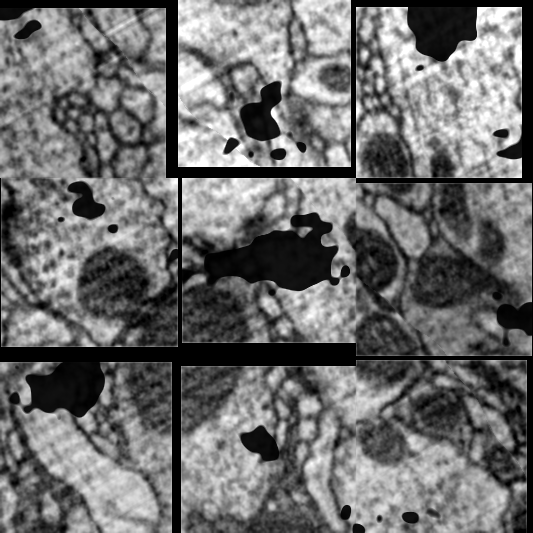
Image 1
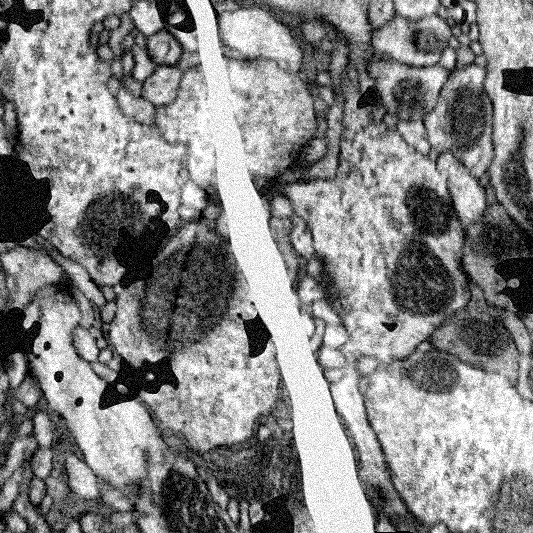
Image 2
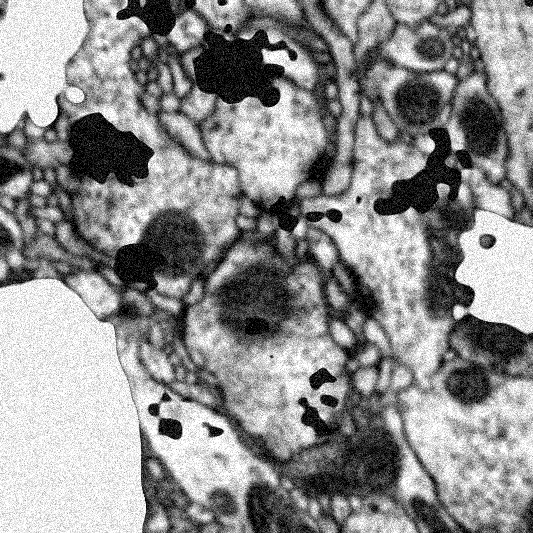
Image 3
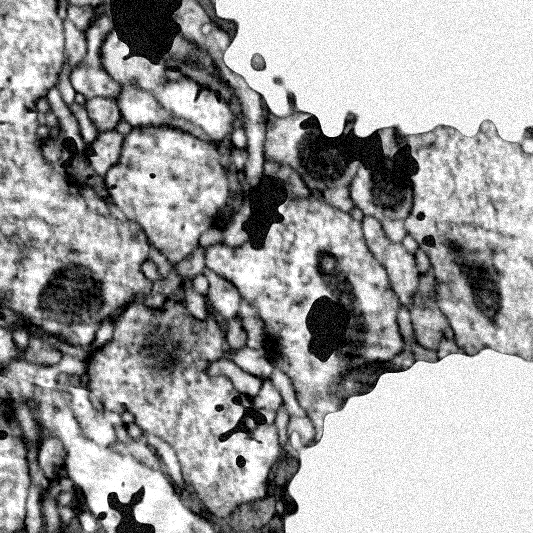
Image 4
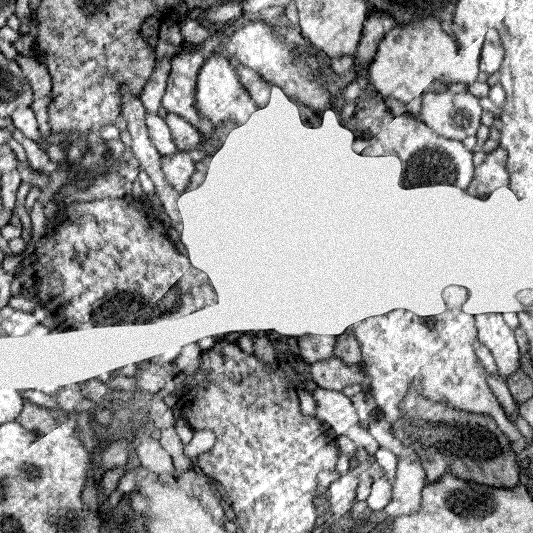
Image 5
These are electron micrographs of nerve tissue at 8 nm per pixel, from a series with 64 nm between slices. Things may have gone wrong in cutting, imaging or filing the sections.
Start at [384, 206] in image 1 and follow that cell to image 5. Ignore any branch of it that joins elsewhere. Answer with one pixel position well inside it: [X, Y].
[493, 332]

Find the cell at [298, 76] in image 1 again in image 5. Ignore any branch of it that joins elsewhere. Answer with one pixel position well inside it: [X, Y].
[455, 116]

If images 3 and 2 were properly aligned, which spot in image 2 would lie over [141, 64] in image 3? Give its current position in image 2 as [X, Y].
[101, 43]

